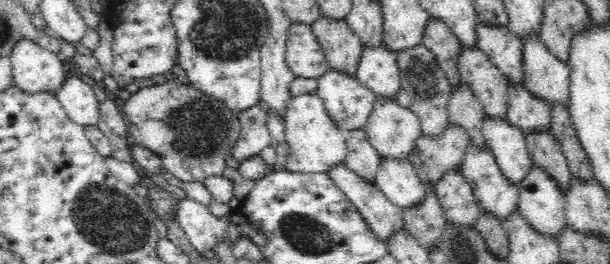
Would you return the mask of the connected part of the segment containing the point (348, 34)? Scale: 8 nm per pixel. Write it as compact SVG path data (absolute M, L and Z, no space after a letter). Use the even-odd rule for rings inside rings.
M320 16L312 22L311 29L318 37L330 68L355 76L363 44L347 22Z

